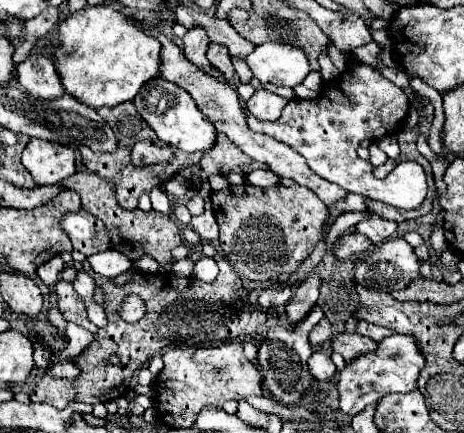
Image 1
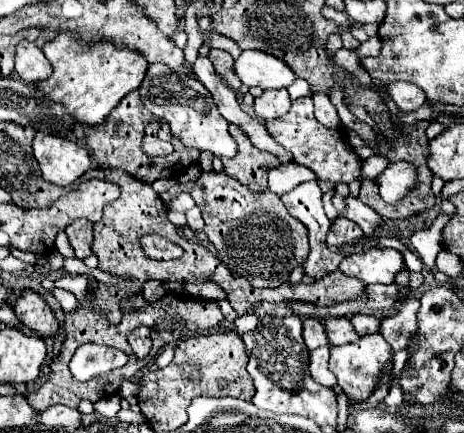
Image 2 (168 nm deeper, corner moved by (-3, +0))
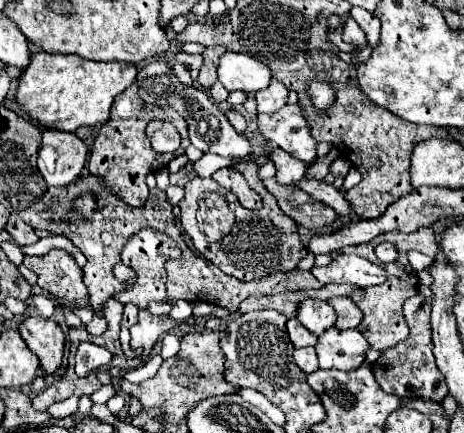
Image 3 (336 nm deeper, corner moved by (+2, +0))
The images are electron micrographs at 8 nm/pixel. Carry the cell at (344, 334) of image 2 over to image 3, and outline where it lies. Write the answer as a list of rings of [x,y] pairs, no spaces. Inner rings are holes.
[[[305,300],[301,302],[299,310],[297,310],[297,320],[307,328],[311,330],[315,336],[321,336],[321,332],[329,330],[335,326],[335,312],[333,308],[323,302],[323,300]]]

